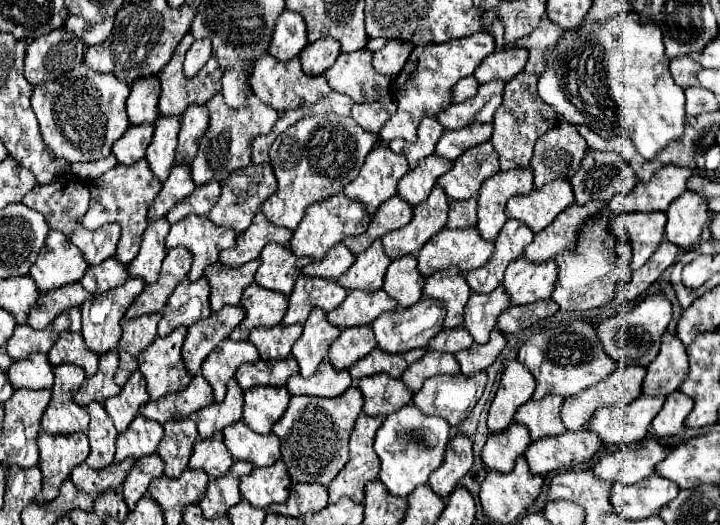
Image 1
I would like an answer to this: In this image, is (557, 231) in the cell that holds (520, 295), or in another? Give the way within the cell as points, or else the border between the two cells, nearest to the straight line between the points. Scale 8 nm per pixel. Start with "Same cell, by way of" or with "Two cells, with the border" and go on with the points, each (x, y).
Two cells, with the border (524, 256), (527, 259), (529, 259), (529, 261), (535, 263), (544, 263), (547, 262), (549, 259), (554, 259)

